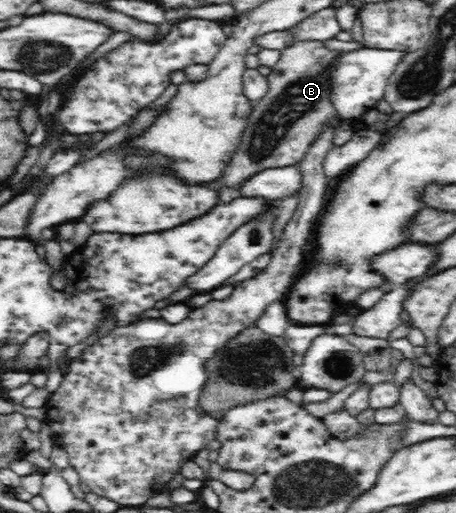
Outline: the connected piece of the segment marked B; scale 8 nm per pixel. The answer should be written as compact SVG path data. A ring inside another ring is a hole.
M301 40L281 51L281 58L270 68L271 72L266 76L267 90L254 102L237 150L231 154L230 160L223 168L222 176L217 181L209 183L213 189L219 190L219 186L237 188L240 182L265 169L298 166L311 150L311 146L314 146L327 130L335 130L344 120L342 112L333 102L333 78L330 71L342 60L343 55L348 53L347 50L329 48L325 41Z

